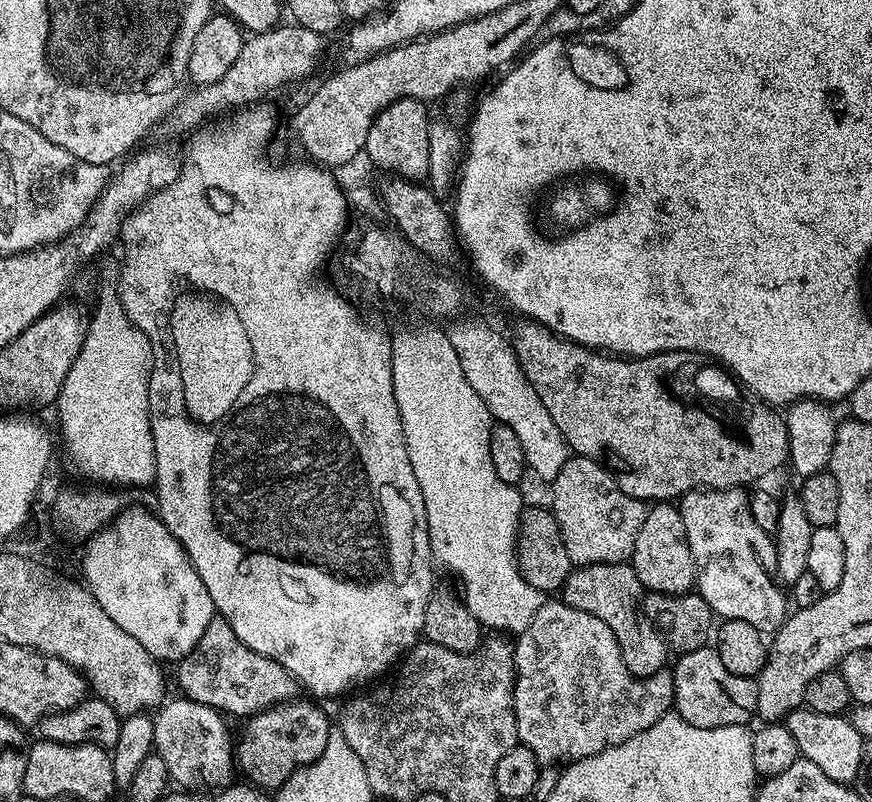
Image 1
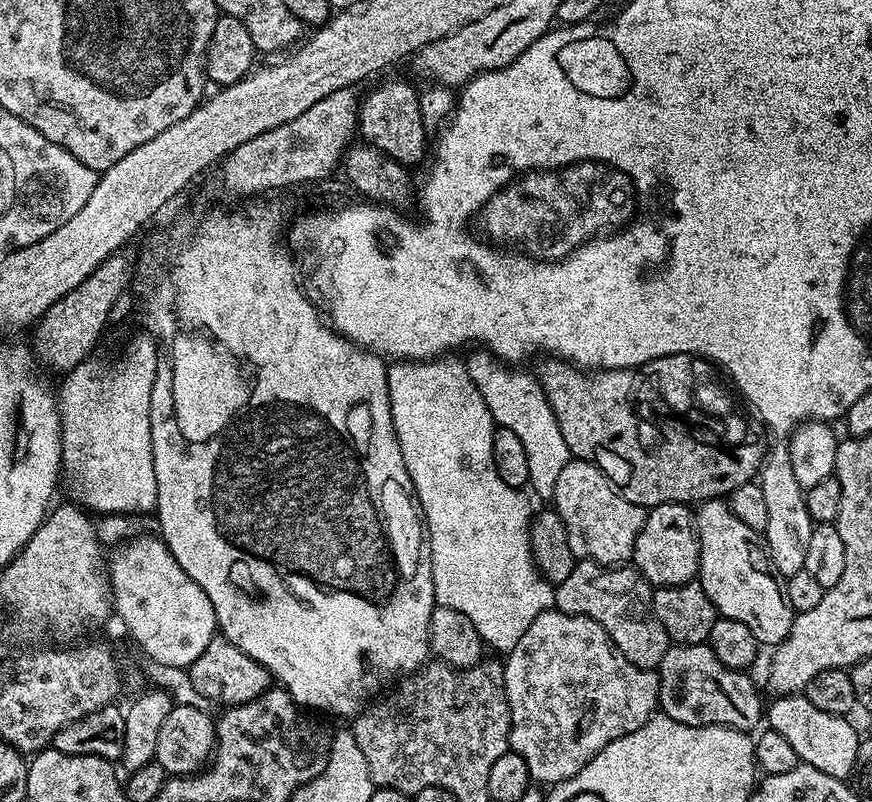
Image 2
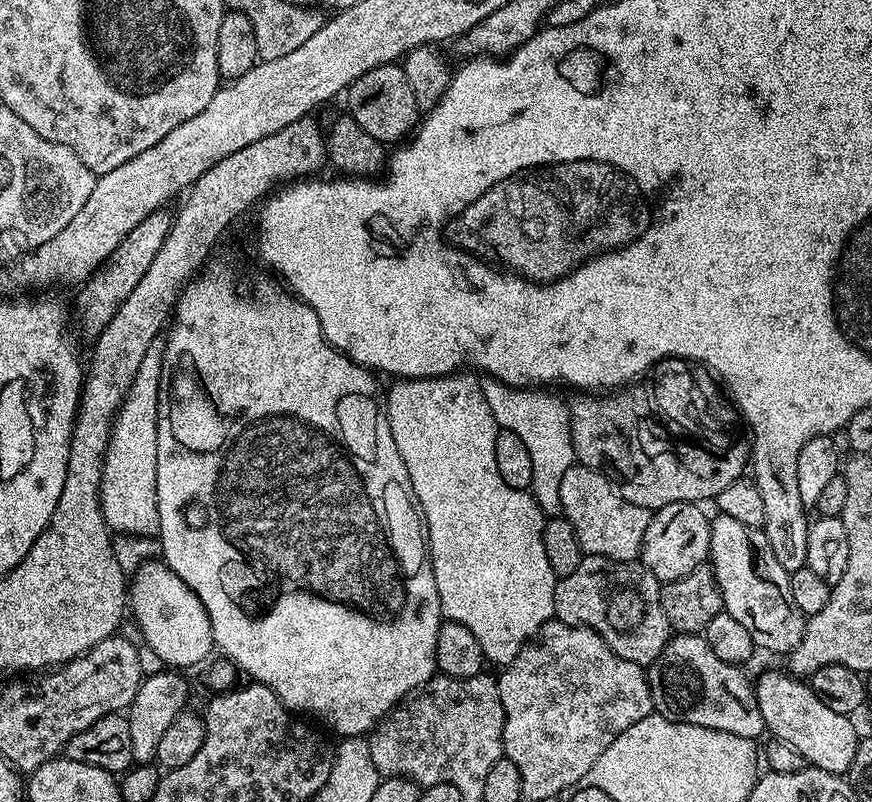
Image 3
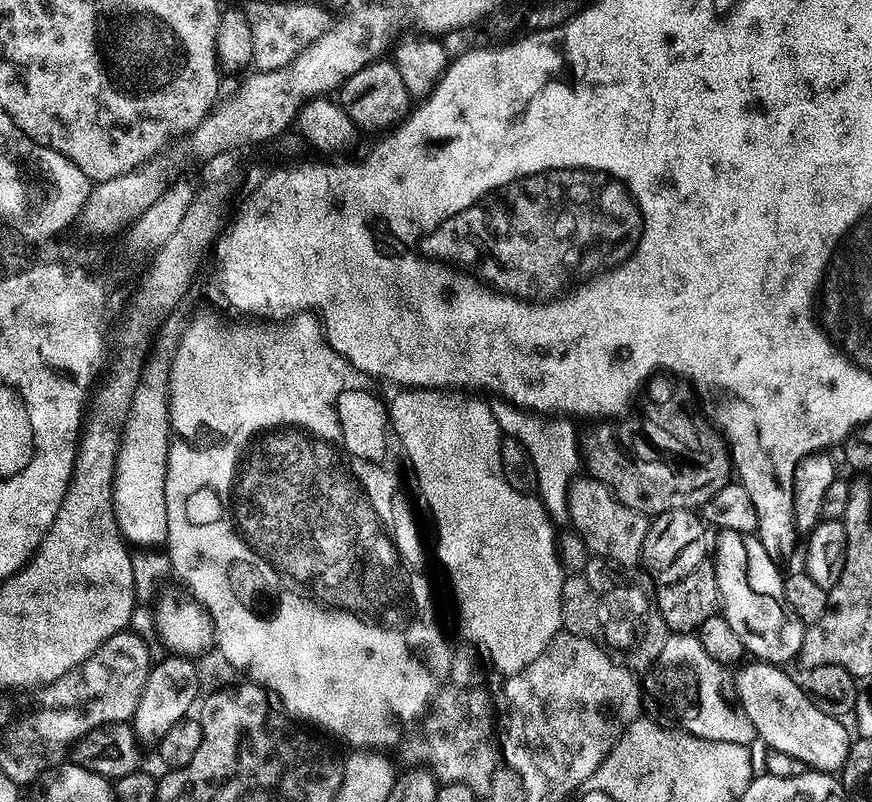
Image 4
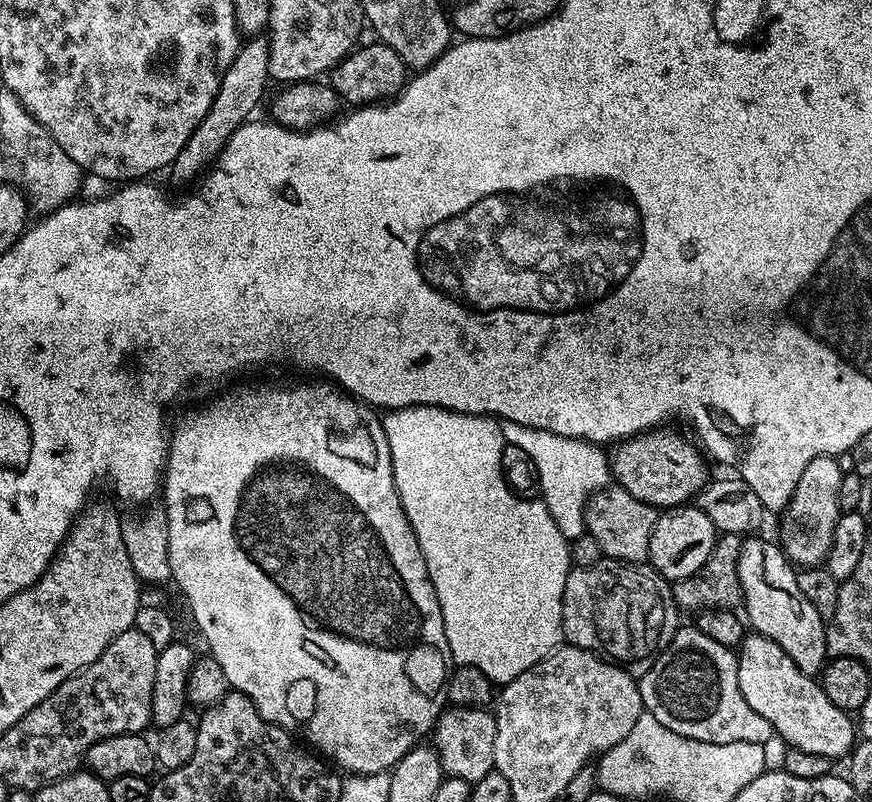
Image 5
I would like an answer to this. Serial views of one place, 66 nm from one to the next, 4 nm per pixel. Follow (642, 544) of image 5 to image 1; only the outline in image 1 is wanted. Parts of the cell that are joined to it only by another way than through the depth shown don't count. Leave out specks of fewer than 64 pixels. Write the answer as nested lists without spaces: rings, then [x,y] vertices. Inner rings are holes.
[[[569,455],[562,470],[558,470],[558,478],[551,481],[550,488],[550,509],[556,516],[573,565],[622,564],[631,557],[634,538],[638,538],[638,530],[642,530],[646,504],[619,488],[603,464],[588,456]]]

